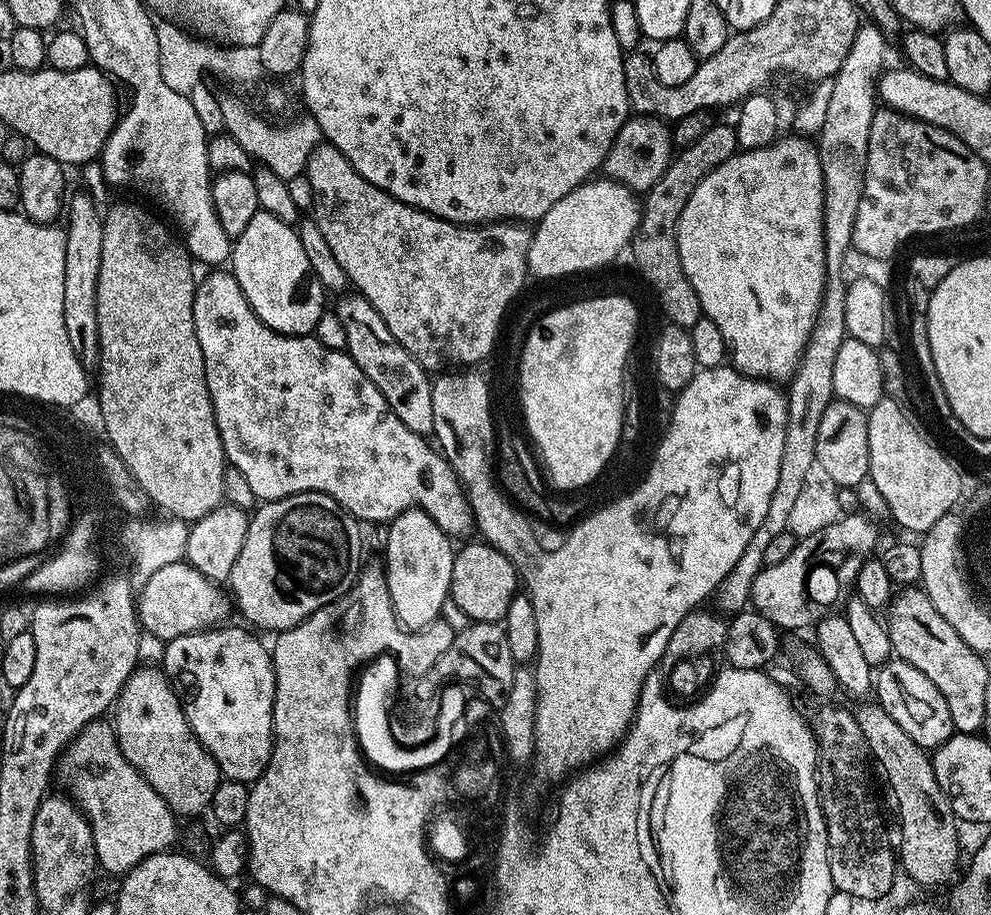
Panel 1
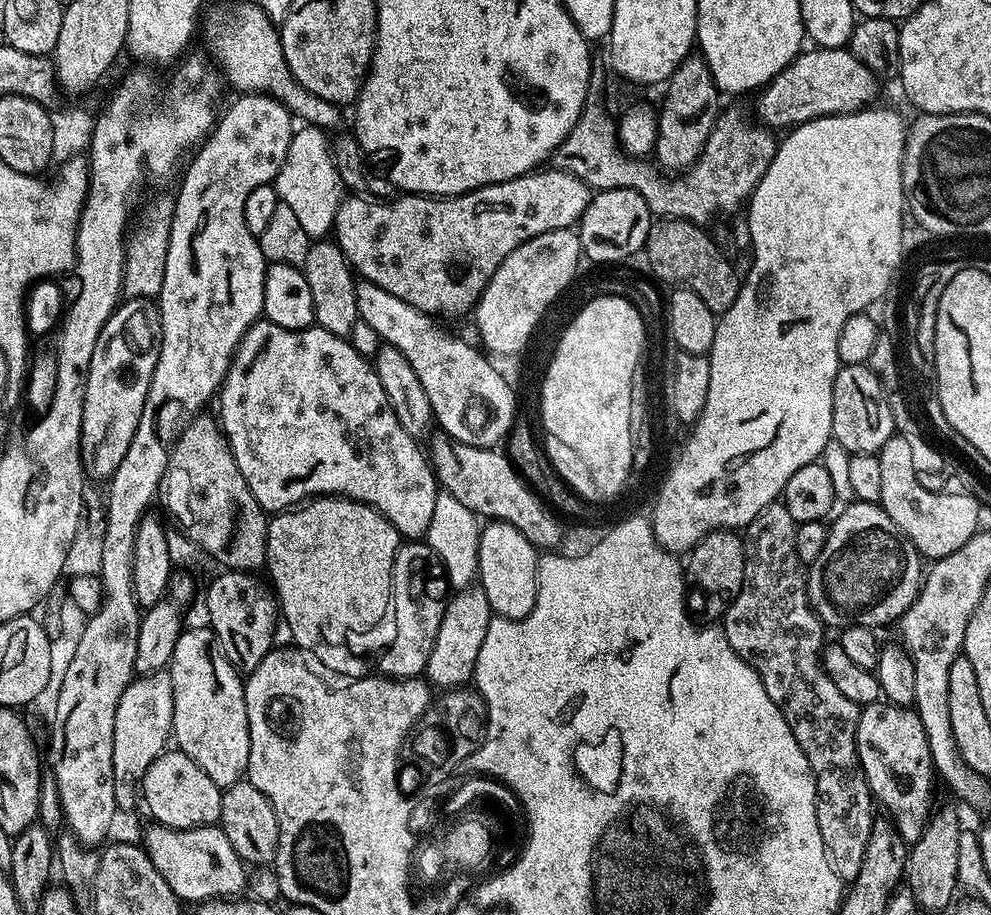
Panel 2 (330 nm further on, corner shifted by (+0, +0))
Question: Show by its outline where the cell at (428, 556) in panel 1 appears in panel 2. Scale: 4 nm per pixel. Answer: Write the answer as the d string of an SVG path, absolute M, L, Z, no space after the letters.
M424 542L401 543L392 567L392 609L396 633L394 642L379 657L381 673L392 678L417 677L427 669L434 642L438 638L438 626L442 626L448 588L450 581L444 564L434 549Z

